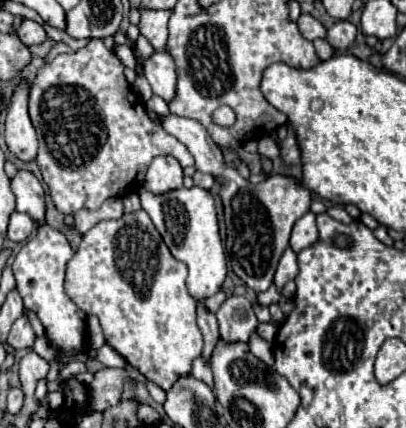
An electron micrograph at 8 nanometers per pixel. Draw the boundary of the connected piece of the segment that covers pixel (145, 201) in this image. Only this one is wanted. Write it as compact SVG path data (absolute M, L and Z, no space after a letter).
M198 186L194 188L180 188L166 192L162 196L156 196L148 190L140 190L140 200L142 208L148 212L152 218L156 230L164 238L170 254L184 262L188 268L188 278L186 286L188 292L194 300L206 300L214 296L227 276L226 251L222 240L220 240L220 230L218 230L218 220L216 220L216 208L214 200L208 190L202 190Z

